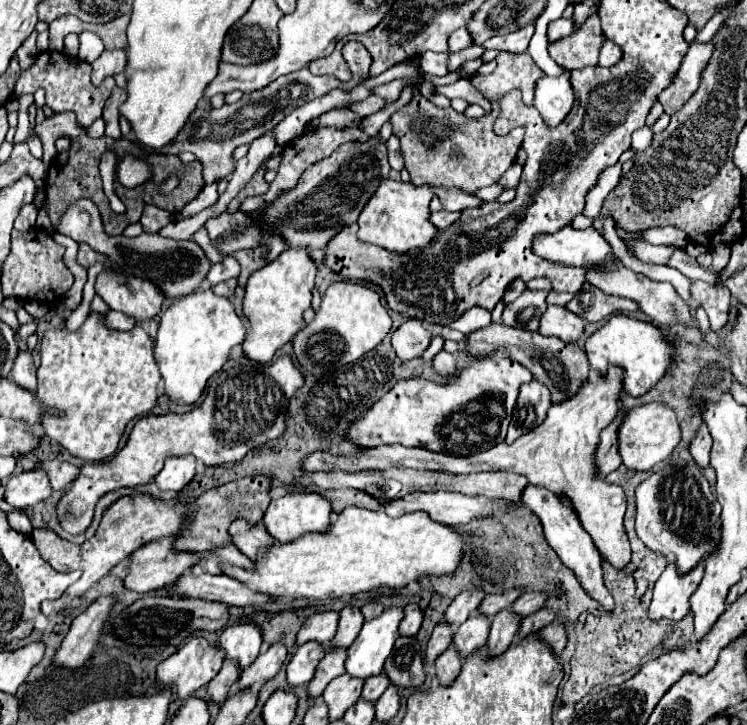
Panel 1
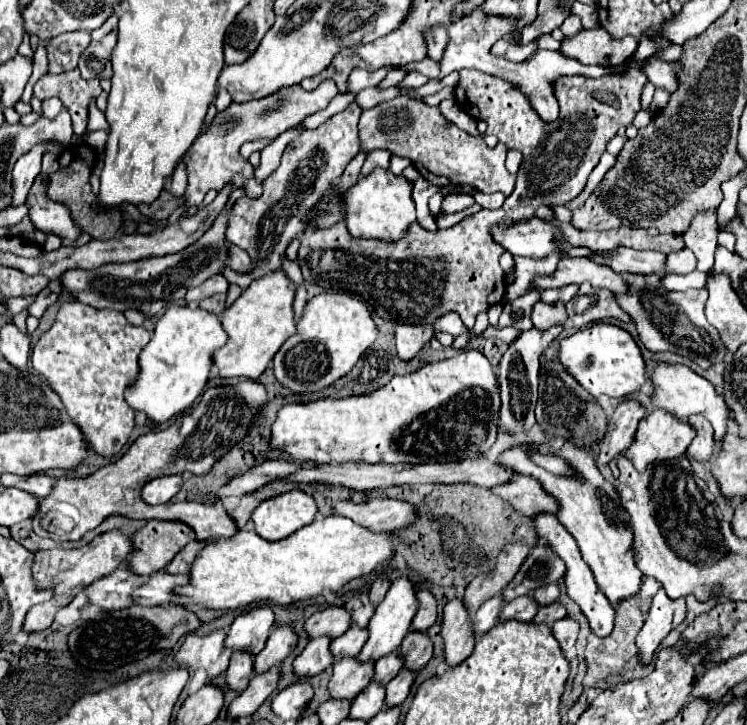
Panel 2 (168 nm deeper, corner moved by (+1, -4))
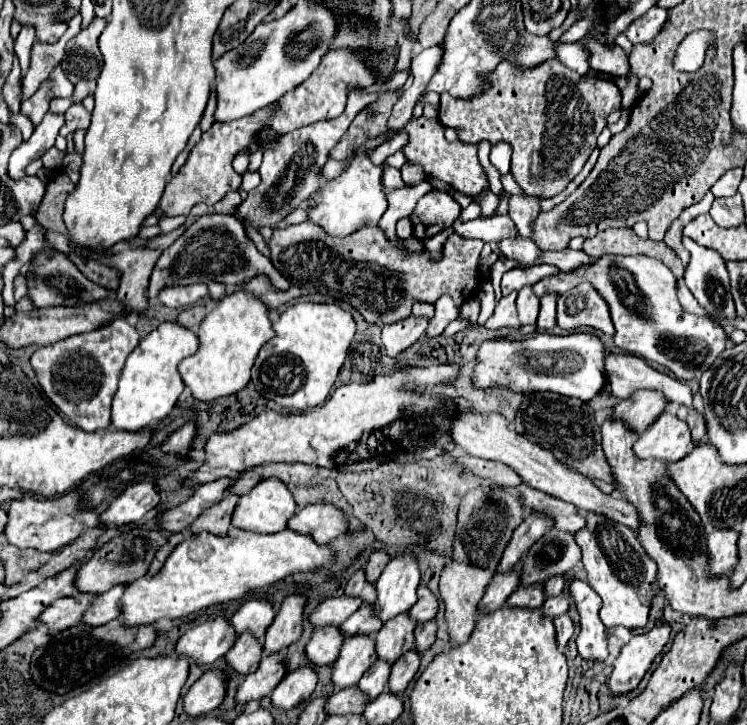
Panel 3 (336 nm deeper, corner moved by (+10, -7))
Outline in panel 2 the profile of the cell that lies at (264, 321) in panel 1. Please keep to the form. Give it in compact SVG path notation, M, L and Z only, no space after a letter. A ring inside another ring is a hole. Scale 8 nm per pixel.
M282 268L256 278L242 296L224 310L222 326L228 332L228 342L218 352L214 352L214 364L218 366L218 374L222 378L246 376L256 380L272 362L280 346L294 336L296 332L296 318L294 318L294 294L296 284L286 276Z

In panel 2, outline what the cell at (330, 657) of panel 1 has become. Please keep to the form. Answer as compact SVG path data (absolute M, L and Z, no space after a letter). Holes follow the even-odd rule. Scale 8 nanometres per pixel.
M352 626L342 636L330 642L330 652L334 660L340 660L344 656L354 656L354 652L358 652L358 648L362 648L364 642L366 642L366 628Z

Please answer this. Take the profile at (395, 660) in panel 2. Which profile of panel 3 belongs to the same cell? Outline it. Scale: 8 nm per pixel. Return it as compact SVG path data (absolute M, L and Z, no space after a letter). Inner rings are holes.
M407 613L385 621L385 625L375 633L377 655L389 663L395 663L405 651L413 649L413 629L415 621Z

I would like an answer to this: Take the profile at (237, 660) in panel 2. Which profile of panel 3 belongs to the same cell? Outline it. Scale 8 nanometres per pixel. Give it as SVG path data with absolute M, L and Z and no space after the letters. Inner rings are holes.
M245 631L237 637L235 645L225 655L227 663L241 675L247 675L255 671L263 657L263 641L257 639L253 633Z

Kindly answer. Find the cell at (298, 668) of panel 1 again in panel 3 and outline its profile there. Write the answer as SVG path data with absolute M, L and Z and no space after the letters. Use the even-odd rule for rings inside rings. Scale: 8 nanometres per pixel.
M327 625L327 627L317 629L313 633L311 641L307 643L309 661L313 665L331 665L339 655L339 647L341 647L343 639L345 639L345 635L335 625Z

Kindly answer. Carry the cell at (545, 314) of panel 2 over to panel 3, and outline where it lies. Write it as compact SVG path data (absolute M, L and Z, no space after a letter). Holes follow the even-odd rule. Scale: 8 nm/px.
M523 287L517 295L517 311L521 325L533 325L537 321L539 311L539 297L533 293L531 287Z

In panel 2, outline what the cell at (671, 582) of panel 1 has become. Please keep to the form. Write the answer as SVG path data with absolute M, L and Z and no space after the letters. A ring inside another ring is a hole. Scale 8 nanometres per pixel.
M660 588L656 592L656 596L652 600L652 606L648 610L646 622L636 636L636 644L638 644L638 650L640 650L640 660L644 664L650 662L652 654L660 646L660 642L670 634L670 630L674 630L686 618L684 598L670 600L666 596L666 592L662 592L662 590L664 588Z

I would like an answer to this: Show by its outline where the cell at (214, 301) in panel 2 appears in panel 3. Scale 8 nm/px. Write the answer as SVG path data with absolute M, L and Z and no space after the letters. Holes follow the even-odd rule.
M195 305L195 307L189 307L189 309L181 311L179 317L177 317L177 323L179 323L181 327L189 329L189 331L197 331L197 327L199 327L199 323L205 319L205 315L207 315L207 309Z

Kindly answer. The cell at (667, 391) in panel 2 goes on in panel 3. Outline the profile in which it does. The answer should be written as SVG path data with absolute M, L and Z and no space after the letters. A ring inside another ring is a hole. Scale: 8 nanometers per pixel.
M607 353L605 381L611 393L619 399L627 399L637 389L655 389L655 391L663 391L671 403L693 407L691 389L685 383L673 379L671 375L655 371L643 359L633 355Z

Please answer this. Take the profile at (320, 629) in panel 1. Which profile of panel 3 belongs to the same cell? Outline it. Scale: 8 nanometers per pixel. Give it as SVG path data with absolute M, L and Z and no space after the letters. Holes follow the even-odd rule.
M331 597L323 601L313 613L311 613L311 623L315 627L325 627L325 625L341 625L349 615L353 615L359 607L363 605L361 599L355 597Z

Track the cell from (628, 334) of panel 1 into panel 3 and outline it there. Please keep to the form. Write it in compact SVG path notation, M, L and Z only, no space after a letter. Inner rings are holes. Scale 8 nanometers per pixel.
M537 331L521 341L489 339L481 343L477 351L477 365L473 369L471 383L475 389L507 387L515 393L551 391L557 395L589 401L605 385L605 353L607 349L601 339L589 333L553 335L547 331Z

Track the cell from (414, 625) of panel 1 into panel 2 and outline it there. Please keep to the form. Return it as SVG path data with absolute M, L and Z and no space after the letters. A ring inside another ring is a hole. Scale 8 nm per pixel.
M418 590L418 612L412 620L414 632L426 632L436 622L436 600L428 590Z

